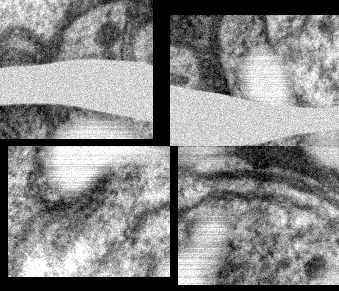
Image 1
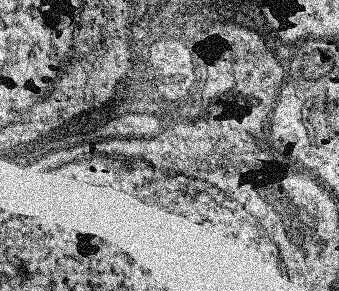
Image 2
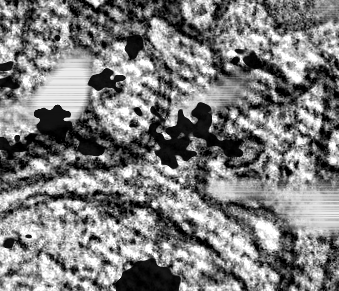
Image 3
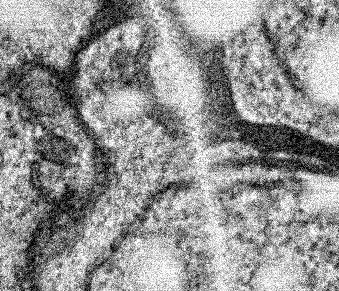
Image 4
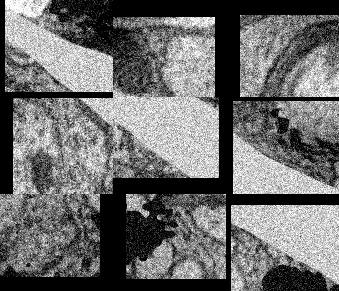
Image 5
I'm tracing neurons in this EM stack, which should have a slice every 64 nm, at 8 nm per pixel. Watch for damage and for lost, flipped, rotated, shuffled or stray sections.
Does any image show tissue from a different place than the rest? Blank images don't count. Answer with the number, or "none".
5

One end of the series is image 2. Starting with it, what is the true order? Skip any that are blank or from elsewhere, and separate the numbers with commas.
2, 1, 4, 3

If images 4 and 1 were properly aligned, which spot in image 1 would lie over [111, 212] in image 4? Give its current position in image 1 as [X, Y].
[103, 230]

